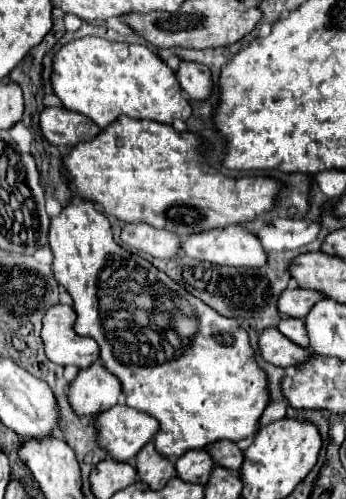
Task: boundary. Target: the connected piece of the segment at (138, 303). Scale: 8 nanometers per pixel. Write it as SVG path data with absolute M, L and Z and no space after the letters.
M86 200L80 204L70 202L58 216L50 218L48 242L54 252L54 278L74 300L78 314L76 332L100 344L100 358L120 378L126 404L160 422L154 446L162 456L176 462L188 450L206 448L218 440L238 442L256 434L258 420L270 402L268 378L254 358L248 332L236 320L220 316L148 260L118 246L112 238L108 218L96 212L94 204Z

